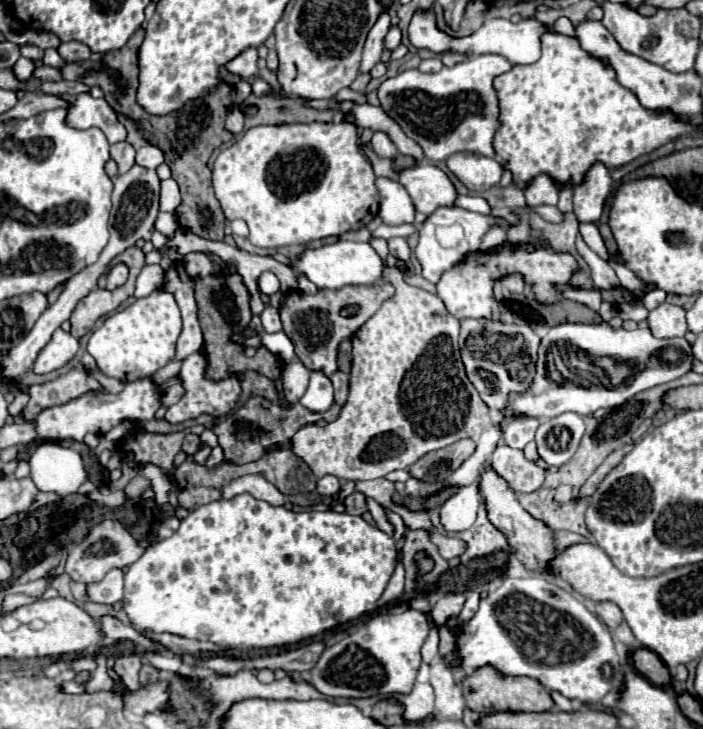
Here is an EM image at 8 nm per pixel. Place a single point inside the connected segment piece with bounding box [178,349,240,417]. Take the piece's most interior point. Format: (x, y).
(217, 397)

